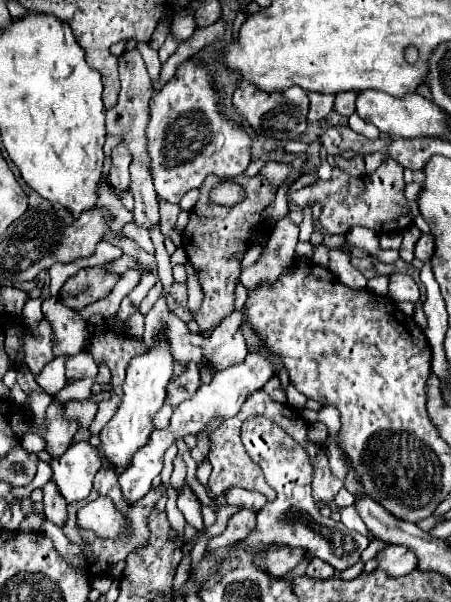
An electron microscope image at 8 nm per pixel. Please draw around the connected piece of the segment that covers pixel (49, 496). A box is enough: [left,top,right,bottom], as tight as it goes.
[43,482,67,526]

